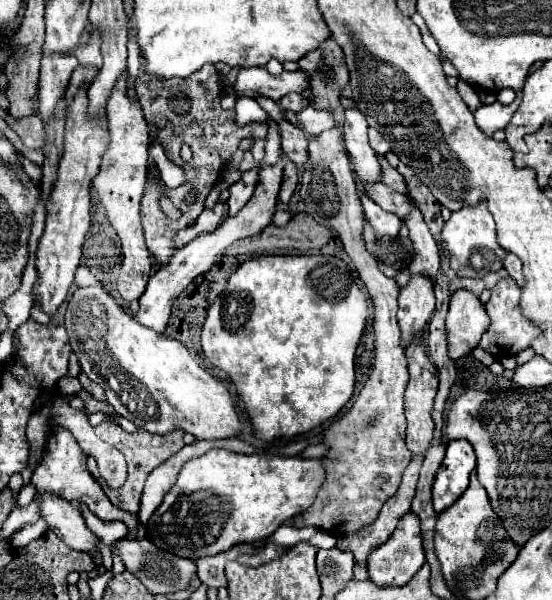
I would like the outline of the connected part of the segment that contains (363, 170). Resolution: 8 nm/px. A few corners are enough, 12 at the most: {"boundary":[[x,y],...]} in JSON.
{"boundary":[[346,109],[346,151],[362,185],[382,183],[368,123]]}

